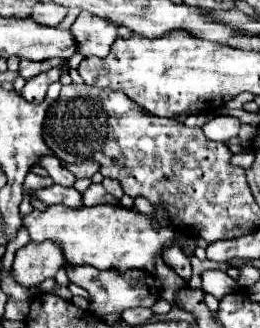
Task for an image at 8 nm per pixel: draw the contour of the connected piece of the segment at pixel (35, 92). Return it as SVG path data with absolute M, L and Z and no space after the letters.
M58 66L58 68L50 68L48 72L42 72L42 74L30 78L30 80L26 82L26 86L22 88L20 94L22 94L28 102L40 104L40 102L44 100L44 96L46 96L48 86L54 84L54 82L58 82L58 78L62 76L62 72L64 72L64 66Z

